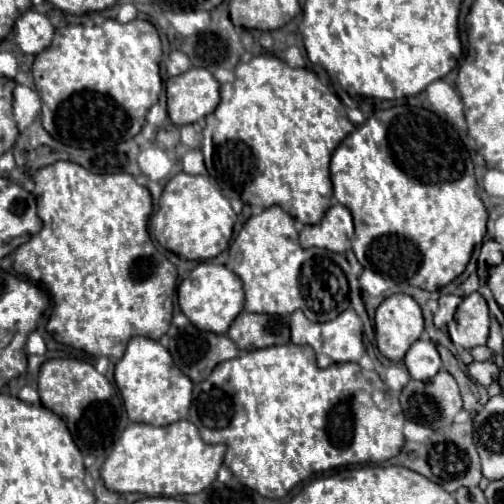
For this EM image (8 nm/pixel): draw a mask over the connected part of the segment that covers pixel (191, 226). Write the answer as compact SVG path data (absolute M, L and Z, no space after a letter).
M176 173L164 187L158 211L150 217L150 235L184 259L206 261L222 253L233 236L237 215L212 177Z

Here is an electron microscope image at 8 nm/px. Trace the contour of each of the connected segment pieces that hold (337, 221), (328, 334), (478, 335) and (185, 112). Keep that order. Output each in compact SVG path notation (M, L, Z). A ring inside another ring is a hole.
M332 205L324 219L316 225L304 225L300 231L300 245L320 247L334 253L344 253L350 249L350 239L354 235L352 215L344 205Z
M298 309L290 317L290 331L292 331L292 343L310 345L316 351L320 367L328 367L332 363L344 363L344 361L358 361L366 351L362 343L362 321L354 309L346 309L336 319L326 323L312 323Z
M480 293L464 297L454 319L448 324L448 333L452 341L464 349L476 345L486 345L490 327L490 315L486 299Z
M192 67L166 81L166 95L172 123L196 123L210 115L220 103L220 83L208 69Z

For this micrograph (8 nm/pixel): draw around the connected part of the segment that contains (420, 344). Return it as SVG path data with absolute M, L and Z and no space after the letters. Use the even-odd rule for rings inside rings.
M418 339L408 349L404 363L412 379L418 379L418 381L432 379L440 371L440 355L436 351L436 345L430 339Z

